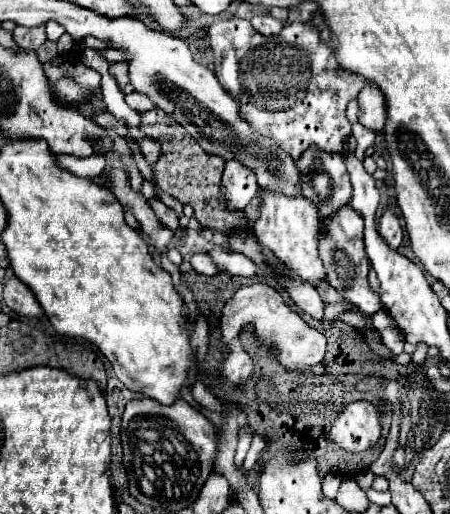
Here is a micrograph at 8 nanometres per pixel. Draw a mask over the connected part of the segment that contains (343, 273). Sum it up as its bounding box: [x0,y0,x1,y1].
[321,206,383,316]

